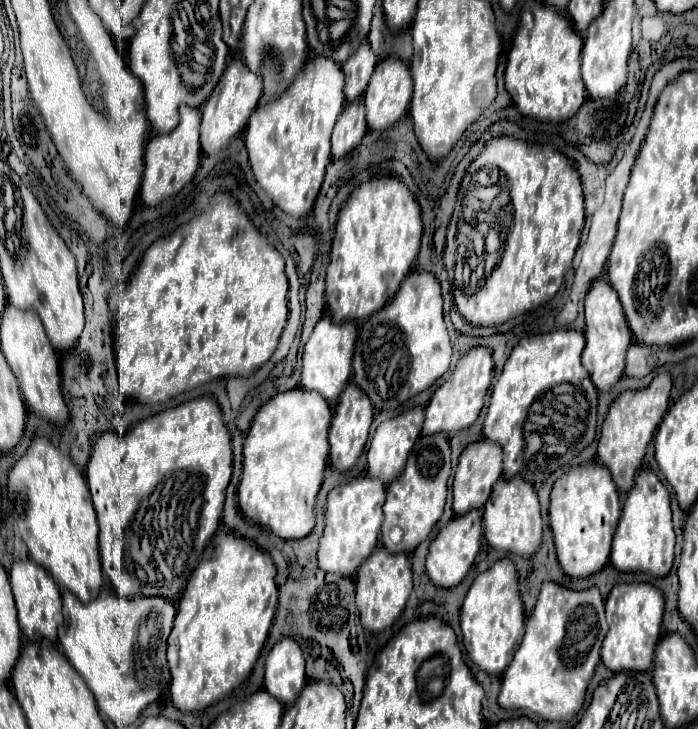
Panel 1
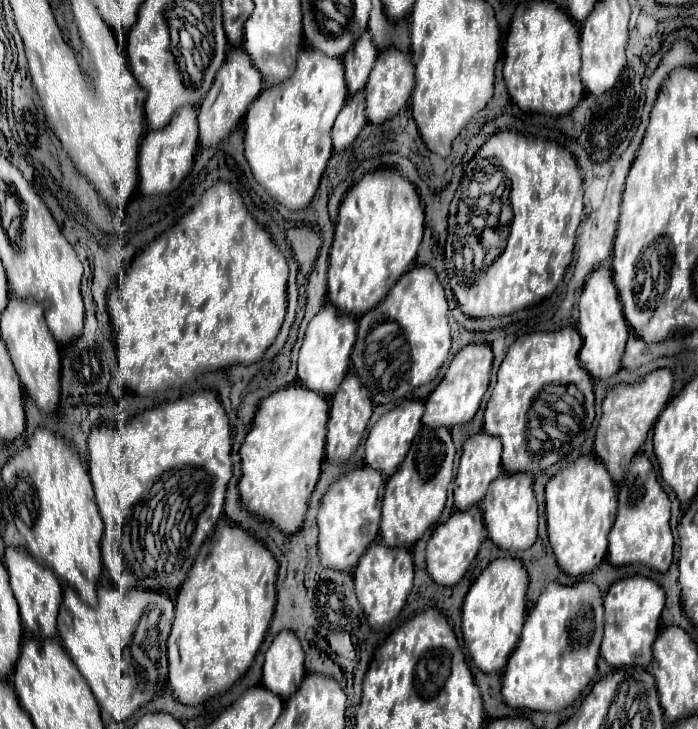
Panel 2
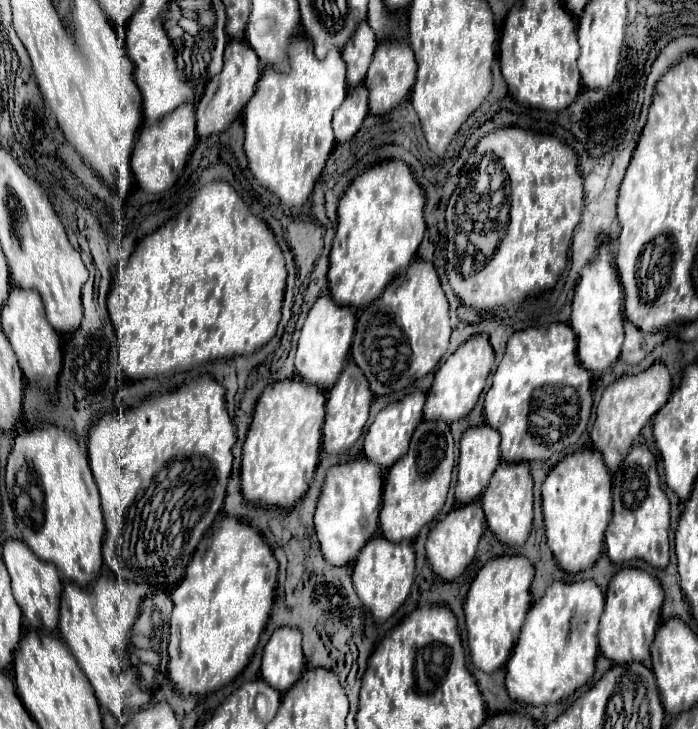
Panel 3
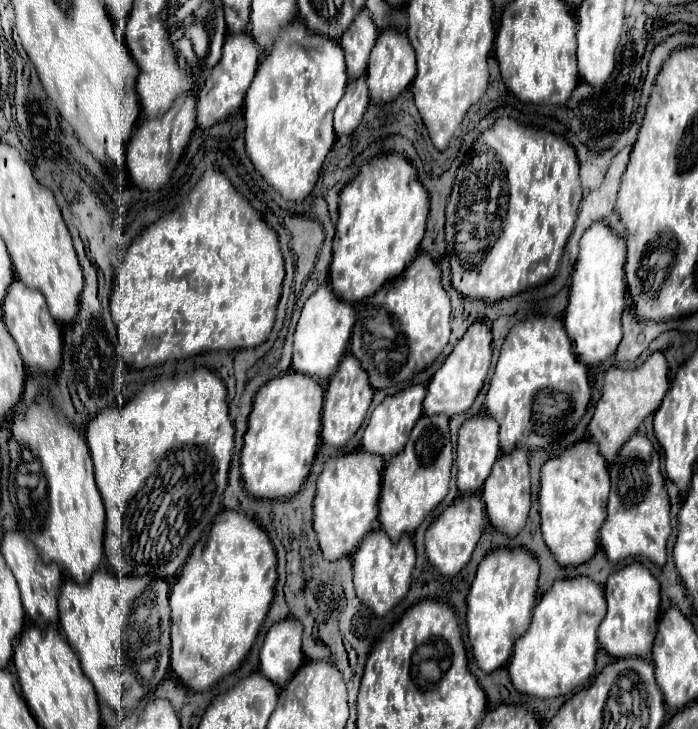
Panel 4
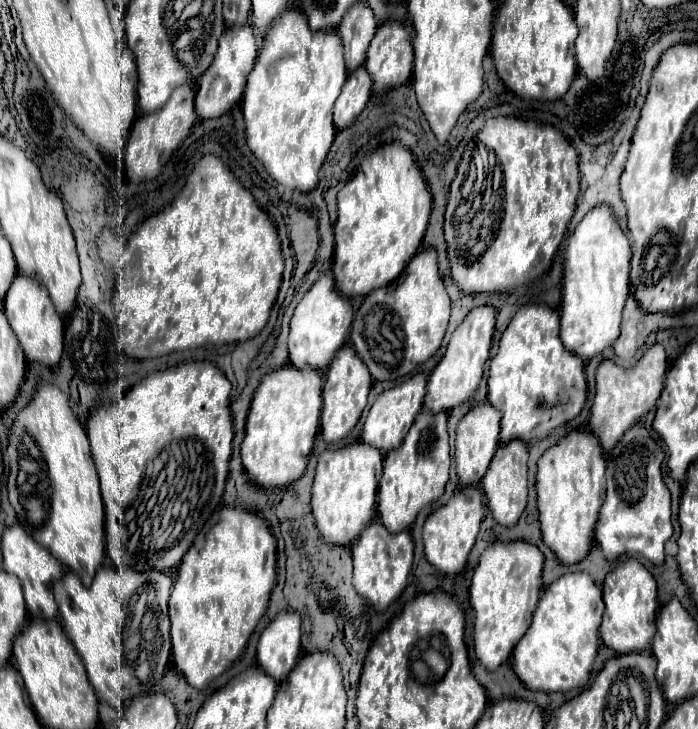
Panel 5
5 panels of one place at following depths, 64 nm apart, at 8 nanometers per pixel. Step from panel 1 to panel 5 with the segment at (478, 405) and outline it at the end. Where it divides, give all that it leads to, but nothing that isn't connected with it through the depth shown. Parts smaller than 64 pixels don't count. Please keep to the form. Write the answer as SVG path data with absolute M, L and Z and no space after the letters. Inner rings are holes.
M480 306L480 308L472 308L470 314L464 318L464 322L460 326L456 326L456 330L450 336L450 342L446 344L442 360L432 370L430 380L428 380L428 392L424 398L424 406L430 412L450 410L450 408L458 406L460 402L472 398L472 394L476 392L476 388L482 380L484 364L490 358L496 316L498 316L498 312L494 306Z

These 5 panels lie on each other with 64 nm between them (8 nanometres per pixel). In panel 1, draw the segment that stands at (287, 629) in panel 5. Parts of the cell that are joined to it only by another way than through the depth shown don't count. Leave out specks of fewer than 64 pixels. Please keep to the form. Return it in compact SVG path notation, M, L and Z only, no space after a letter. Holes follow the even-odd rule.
M290 636L280 638L266 658L264 688L288 708L306 682L300 646Z

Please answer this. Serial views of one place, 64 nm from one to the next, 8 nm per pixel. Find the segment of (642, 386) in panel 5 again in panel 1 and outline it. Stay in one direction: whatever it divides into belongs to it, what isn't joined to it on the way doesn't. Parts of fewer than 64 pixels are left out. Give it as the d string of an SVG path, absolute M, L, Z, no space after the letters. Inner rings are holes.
M662 372L654 376L654 380L646 388L626 390L620 396L616 396L608 408L598 438L598 460L610 470L612 480L622 492L628 492L626 488L632 486L632 474L636 474L636 468L640 468L640 464L644 462L646 446L652 440L658 424L662 422L664 412L668 410L670 388L672 378L670 374Z

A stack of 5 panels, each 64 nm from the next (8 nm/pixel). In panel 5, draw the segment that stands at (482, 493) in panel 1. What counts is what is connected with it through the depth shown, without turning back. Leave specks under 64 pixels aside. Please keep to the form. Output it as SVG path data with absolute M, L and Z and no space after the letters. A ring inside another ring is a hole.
M472 402L470 410L460 420L454 440L454 460L456 460L456 474L460 478L460 484L478 484L484 478L484 472L488 470L488 464L498 446L500 418L502 418L500 410L494 408L490 402L480 402L480 404Z

